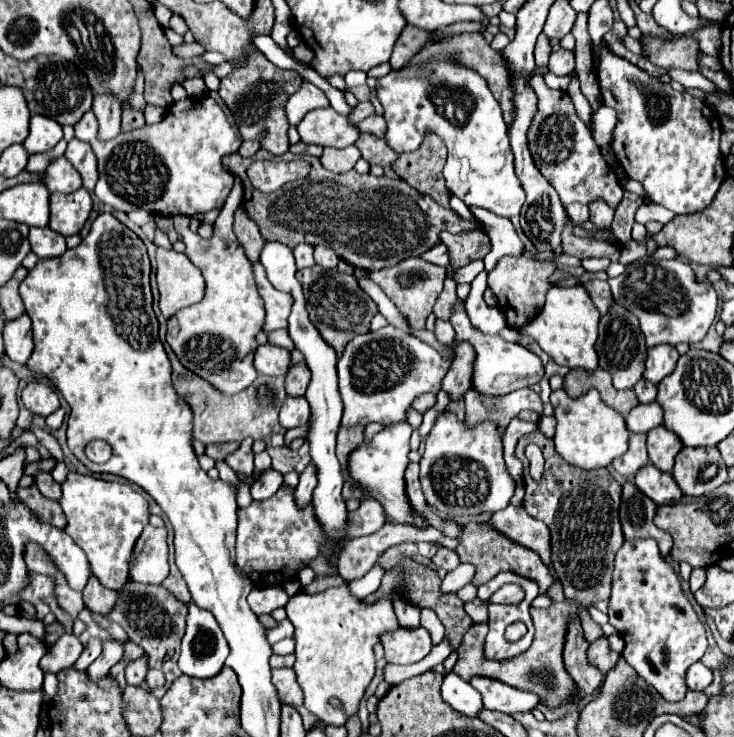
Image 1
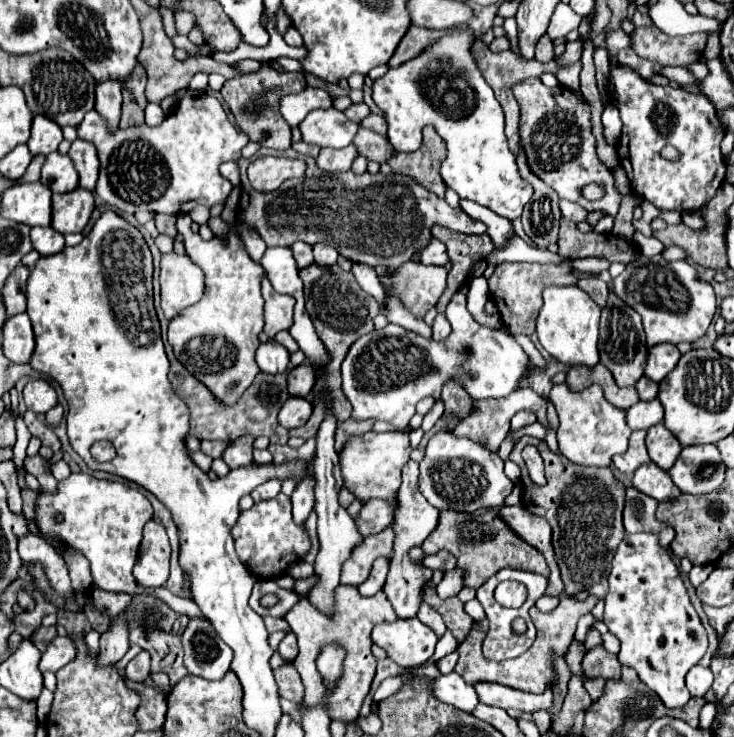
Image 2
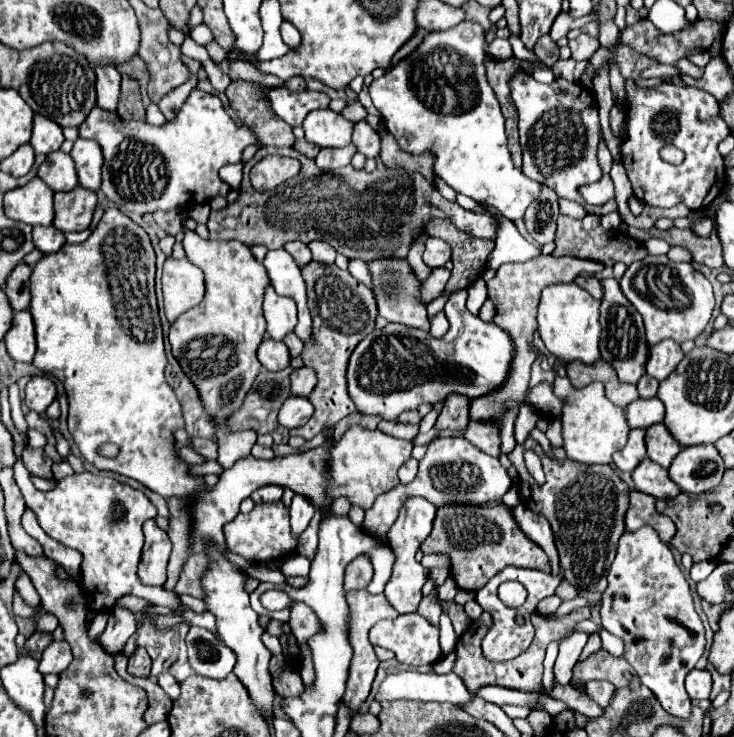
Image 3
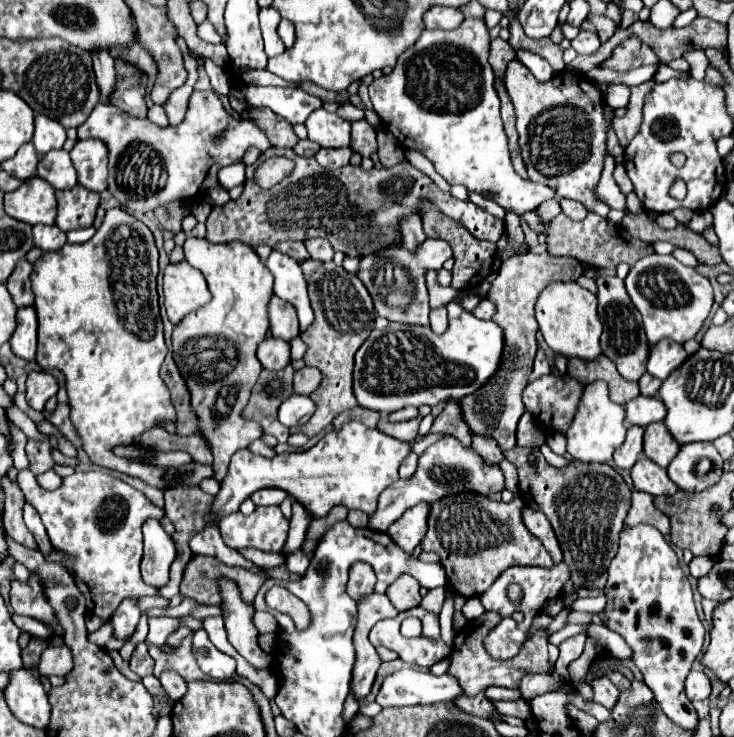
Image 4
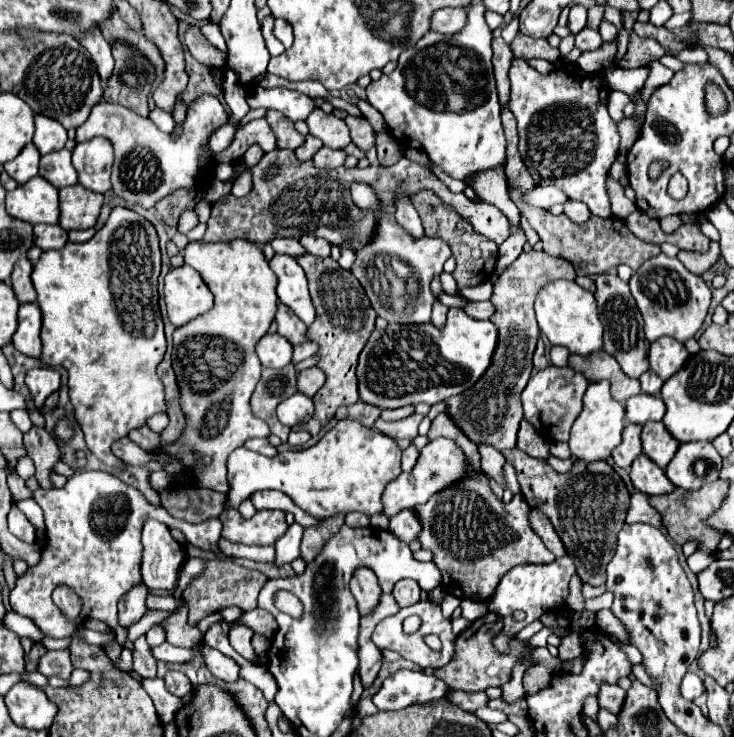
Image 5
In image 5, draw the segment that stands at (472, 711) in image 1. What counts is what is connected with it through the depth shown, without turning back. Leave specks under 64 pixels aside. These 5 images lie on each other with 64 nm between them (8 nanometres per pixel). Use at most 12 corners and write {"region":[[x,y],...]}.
{"region":[[398,670],[372,702],[378,710],[444,698],[448,686],[422,670]]}

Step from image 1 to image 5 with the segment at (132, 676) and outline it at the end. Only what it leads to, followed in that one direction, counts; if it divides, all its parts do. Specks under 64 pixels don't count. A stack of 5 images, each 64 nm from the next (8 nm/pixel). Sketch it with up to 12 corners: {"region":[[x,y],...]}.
{"region":[[146,636],[134,650],[134,672],[142,678],[156,676],[156,660]]}

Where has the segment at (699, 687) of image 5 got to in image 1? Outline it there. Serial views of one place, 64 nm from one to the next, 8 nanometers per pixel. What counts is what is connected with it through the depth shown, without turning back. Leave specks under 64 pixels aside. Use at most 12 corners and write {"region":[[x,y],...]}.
{"region":[[702,662],[686,672],[690,690],[704,690],[712,682],[712,670]]}

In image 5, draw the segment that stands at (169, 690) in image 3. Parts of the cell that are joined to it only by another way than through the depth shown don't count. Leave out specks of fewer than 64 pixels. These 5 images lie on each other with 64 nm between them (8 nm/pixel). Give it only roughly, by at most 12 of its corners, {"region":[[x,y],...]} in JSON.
{"region":[[182,672],[166,674],[168,692],[178,698],[192,692],[190,682]]}

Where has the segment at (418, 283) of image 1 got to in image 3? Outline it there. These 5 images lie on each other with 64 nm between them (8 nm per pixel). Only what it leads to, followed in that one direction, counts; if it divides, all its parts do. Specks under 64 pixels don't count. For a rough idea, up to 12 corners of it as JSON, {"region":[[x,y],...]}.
{"region":[[446,268],[432,270],[422,282],[422,300],[428,304],[440,296],[450,272]]}

